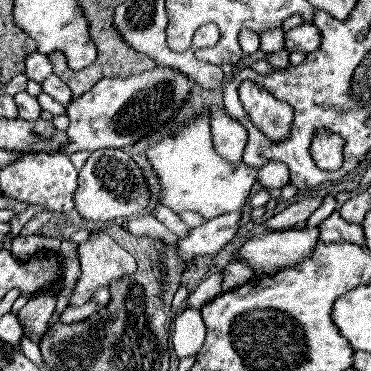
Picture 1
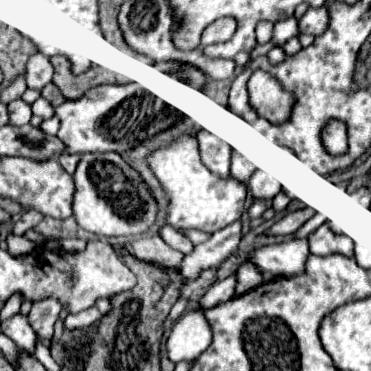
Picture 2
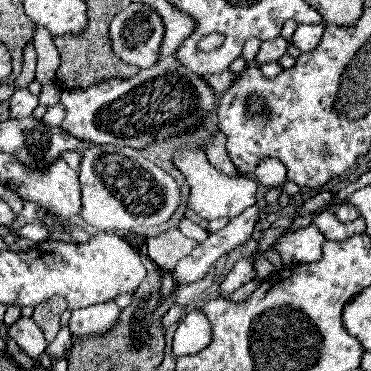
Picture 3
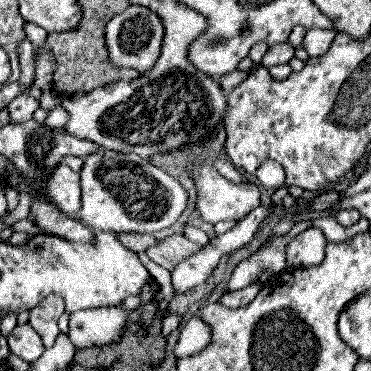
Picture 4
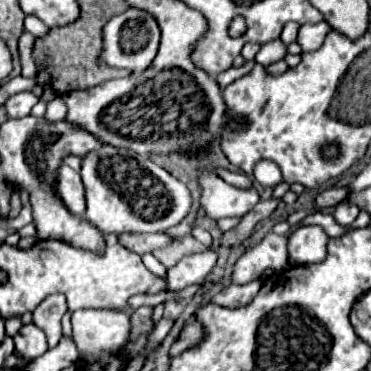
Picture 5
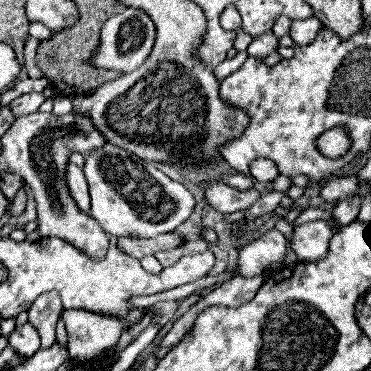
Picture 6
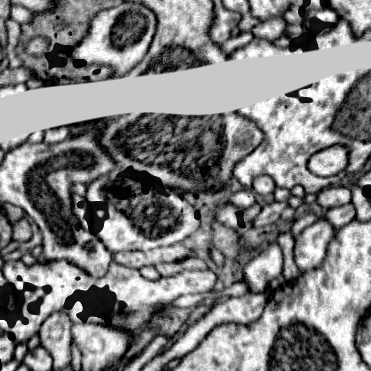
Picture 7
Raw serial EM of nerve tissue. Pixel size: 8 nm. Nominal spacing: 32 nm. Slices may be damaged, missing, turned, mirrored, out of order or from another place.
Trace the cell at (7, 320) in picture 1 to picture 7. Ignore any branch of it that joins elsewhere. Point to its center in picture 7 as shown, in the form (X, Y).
(40, 361)

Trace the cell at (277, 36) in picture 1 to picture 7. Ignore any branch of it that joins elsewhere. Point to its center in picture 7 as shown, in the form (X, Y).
(275, 27)

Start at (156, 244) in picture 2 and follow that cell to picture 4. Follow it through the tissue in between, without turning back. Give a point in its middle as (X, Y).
(175, 250)

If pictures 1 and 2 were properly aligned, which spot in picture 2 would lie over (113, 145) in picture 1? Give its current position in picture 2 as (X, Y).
(106, 148)

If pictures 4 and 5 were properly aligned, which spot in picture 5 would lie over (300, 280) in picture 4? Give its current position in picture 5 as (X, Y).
(302, 276)

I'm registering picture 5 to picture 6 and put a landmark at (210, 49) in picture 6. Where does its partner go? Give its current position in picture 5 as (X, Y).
(216, 56)

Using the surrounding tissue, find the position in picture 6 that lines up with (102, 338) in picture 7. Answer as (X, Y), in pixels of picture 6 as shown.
(90, 328)

